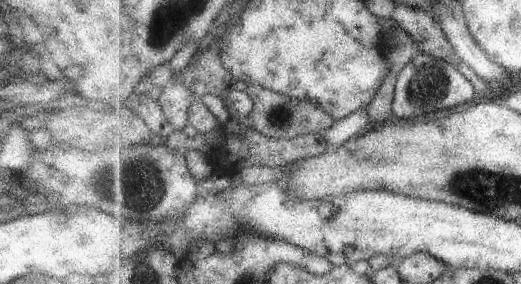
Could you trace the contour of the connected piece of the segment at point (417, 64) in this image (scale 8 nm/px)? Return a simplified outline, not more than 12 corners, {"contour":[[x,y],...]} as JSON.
{"contour":[[420,50],[398,76],[393,112],[474,101],[453,62]]}

